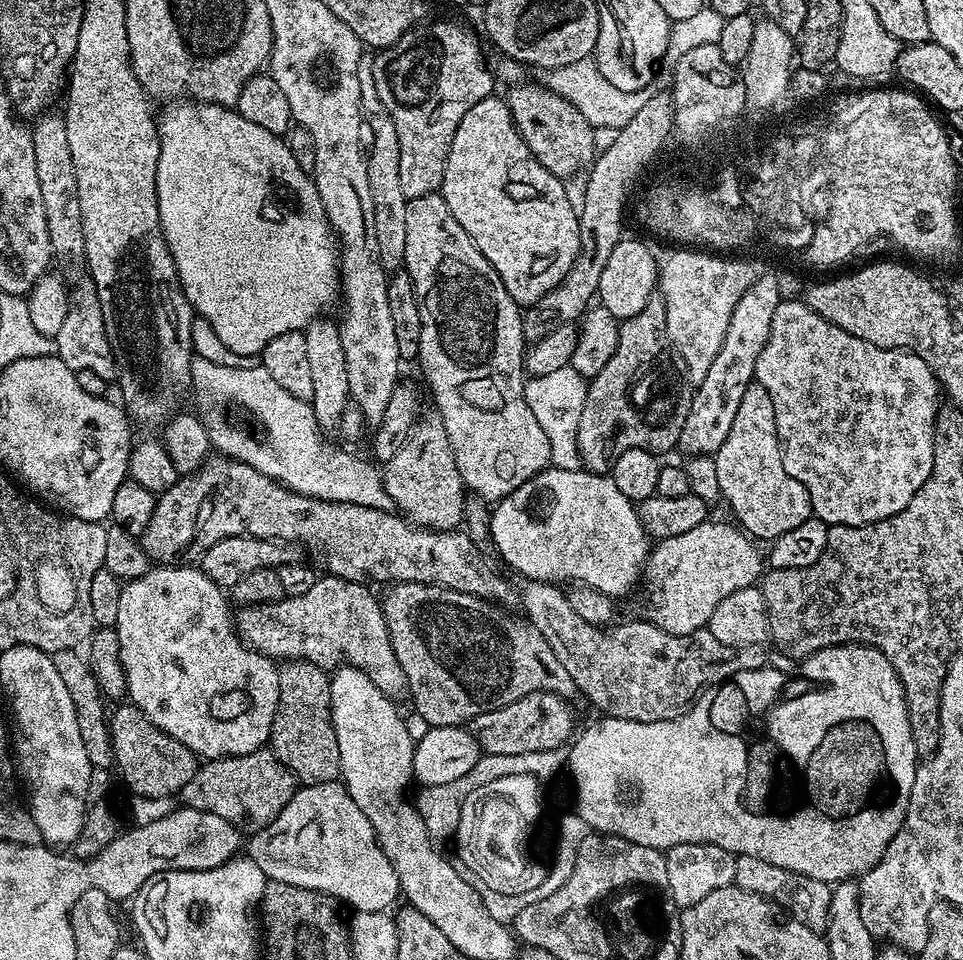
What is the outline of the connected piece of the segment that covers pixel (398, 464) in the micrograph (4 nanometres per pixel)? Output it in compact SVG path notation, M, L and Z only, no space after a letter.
M421 415L411 432L393 451L392 457L383 465L384 489L393 505L413 524L418 524L422 528L433 528L435 532L451 532L459 529L464 523L466 489L464 480L458 474L458 466L454 462L454 450L450 450L450 438L446 434L446 426L442 424L440 415L431 415Z

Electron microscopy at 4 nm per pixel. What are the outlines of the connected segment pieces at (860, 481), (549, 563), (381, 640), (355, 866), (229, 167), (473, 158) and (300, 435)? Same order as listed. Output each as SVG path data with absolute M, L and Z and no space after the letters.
M781 299L778 310L774 310L774 322L770 322L770 338L766 338L766 346L758 356L755 383L761 384L770 394L770 402L774 402L774 422L780 443L780 457L782 466L786 466L786 474L790 478L798 478L802 486L806 486L806 494L810 494L812 514L823 524L842 526L862 526L873 524L879 520L890 518L898 514L918 494L918 490L926 482L934 462L934 430L936 429L936 415L942 407L942 389L936 382L936 376L912 352L905 352L894 348L879 348L870 342L862 342L862 338L854 338L854 334L846 334L838 326L834 326L818 315L803 299Z
M551 466L545 468L534 478L522 482L522 486L518 486L518 490L514 490L506 498L495 501L494 507L490 512L490 544L496 547L497 554L514 571L521 572L521 577L524 580L542 580L545 584L555 584L557 586L585 584L613 598L621 598L620 596L626 595L639 580L641 583L642 566L647 564L650 551L650 537L644 531L637 505L628 500L626 494L622 494L622 490L618 490L618 486L614 486L611 475L587 470L575 472L574 470L562 470Z
M321 575L306 594L285 596L272 604L243 605L240 613L237 611L234 616L236 634L248 647L261 652L273 662L305 660L325 670L335 670L343 664L360 668L374 682L374 686L378 686L378 690L382 690L382 694L389 696L393 702L407 701L406 673L402 671L402 666L398 666L381 601L372 597L370 589L368 584L355 584L340 576Z
M340 780L297 787L282 814L270 826L251 833L247 840L248 859L255 862L268 880L325 892L345 905L353 904L356 912L388 912L391 904L401 899L398 874L394 874L394 866L390 866L390 858L386 858L374 826L370 826L370 818L354 806L354 798L350 798Z
M172 102L161 116L158 116L160 129L160 158L156 189L158 190L158 208L160 225L168 243L170 254L174 258L176 273L180 279L180 289L186 294L193 313L205 319L213 327L215 334L234 351L235 354L260 356L264 347L278 334L290 334L308 327L321 315L323 308L337 303L341 295L340 256L338 241L326 218L326 210L322 206L322 198L318 198L318 190L311 175L298 166L297 159L291 153L291 146L284 136L270 134L270 130L258 126L242 118L242 114L222 104L206 104L203 102Z
M490 95L482 102L478 102L478 106L470 106L470 110L466 110L466 118L462 118L462 122L458 122L456 141L450 146L450 154L444 171L442 195L446 206L450 206L450 214L454 214L454 218L458 218L458 226L462 226L462 230L466 230L466 234L470 234L474 246L478 246L478 250L482 250L486 262L490 262L490 266L494 266L494 270L498 270L498 278L502 278L502 286L506 286L510 298L514 298L514 302L518 305L529 306L538 303L544 295L554 290L570 270L571 264L579 252L578 208L575 203L572 205L572 200L568 197L567 190L564 189L567 188L565 181L550 174L550 170L546 170L546 166L542 166L542 162L538 162L538 158L534 158L534 154L530 154L530 146L526 146L526 142L520 137L520 131L516 129L516 124L512 121L507 103L501 97L499 100L498 96Z
M196 356L192 361L192 384L205 388L220 403L237 404L245 408L258 423L264 427L264 436L268 444L259 444L252 436L247 436L240 428L227 424L224 420L211 421L208 424L208 439L217 453L233 460L241 460L243 464L254 466L271 480L279 480L286 488L303 494L308 489L306 470L312 468L312 439L322 436L322 429L314 418L311 403L302 398L294 398L264 367L243 369L241 367L220 366L208 362L206 358Z

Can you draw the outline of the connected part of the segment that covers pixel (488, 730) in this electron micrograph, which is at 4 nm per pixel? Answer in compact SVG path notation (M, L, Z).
M535 692L526 698L518 698L518 702L510 702L510 706L478 714L470 721L470 731L472 737L480 743L481 751L489 756L560 750L574 736L572 712L568 704L569 701L563 696L556 696L552 692Z

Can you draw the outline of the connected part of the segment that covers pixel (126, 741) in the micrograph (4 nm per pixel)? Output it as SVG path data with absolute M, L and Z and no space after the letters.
M120 702L111 709L108 733L112 739L112 759L115 771L120 771L124 784L145 800L163 800L179 793L181 786L196 778L198 758L178 738L172 738L154 726L131 702Z

